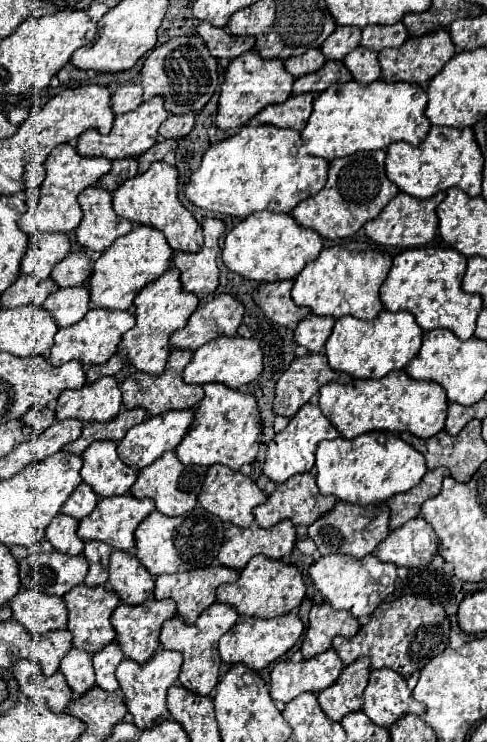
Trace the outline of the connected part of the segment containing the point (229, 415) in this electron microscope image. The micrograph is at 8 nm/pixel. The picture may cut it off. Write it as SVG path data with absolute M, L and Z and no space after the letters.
M205 383L203 389L205 397L201 399L195 411L195 421L189 433L179 443L179 447L175 449L179 461L185 465L201 467L221 463L233 471L237 471L245 463L253 463L261 437L261 417L255 397L217 383Z

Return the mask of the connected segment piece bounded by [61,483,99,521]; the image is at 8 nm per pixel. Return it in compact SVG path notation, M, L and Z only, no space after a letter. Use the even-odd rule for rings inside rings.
M81 483L77 487L77 491L73 491L71 497L65 501L65 505L63 505L61 511L65 515L71 515L71 517L75 517L75 519L81 521L83 517L87 517L95 509L97 501L99 501L99 497L93 491L93 487L87 485L87 483Z

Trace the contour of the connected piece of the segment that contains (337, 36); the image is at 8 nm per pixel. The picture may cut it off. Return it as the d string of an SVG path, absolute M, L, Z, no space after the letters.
M337 25L335 31L325 39L321 51L327 59L343 59L349 51L353 51L361 41L361 29L353 29L353 25Z

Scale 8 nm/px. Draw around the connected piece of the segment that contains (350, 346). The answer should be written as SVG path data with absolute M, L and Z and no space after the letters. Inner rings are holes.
M383 309L375 319L363 321L355 317L337 319L331 337L325 343L325 355L333 371L345 371L357 379L381 379L389 371L405 369L405 365L419 353L423 341L423 329L415 317L401 311L391 313Z

